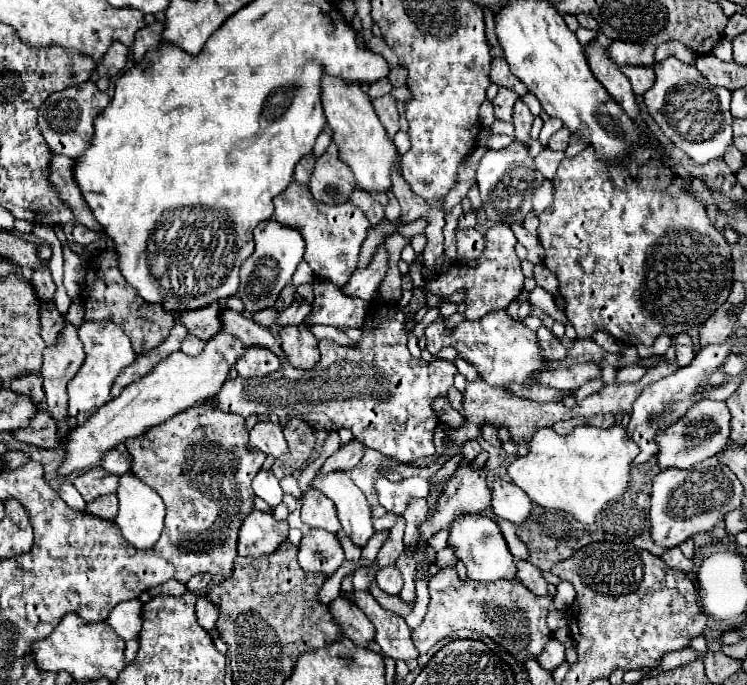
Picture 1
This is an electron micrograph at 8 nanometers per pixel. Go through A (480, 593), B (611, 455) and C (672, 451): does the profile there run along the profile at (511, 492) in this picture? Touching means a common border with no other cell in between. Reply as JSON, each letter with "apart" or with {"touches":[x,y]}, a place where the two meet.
{"A":"apart","B":{"touches":[523,491]},"C":"apart"}

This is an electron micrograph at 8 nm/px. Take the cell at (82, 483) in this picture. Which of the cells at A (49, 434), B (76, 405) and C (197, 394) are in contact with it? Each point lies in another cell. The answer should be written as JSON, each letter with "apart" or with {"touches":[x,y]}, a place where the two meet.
{"A":"apart","B":"apart","C":{"touches":[85,470]}}

